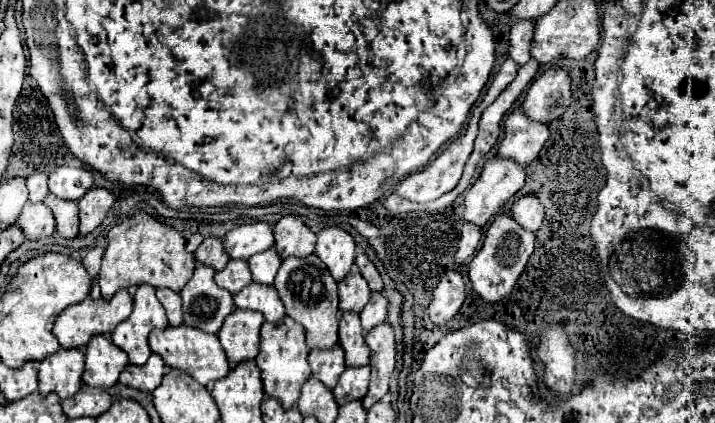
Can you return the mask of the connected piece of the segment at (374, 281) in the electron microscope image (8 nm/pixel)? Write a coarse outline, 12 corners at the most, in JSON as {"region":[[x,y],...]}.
{"region":[[368,254],[356,256],[356,266],[370,290],[382,292],[382,278]]}

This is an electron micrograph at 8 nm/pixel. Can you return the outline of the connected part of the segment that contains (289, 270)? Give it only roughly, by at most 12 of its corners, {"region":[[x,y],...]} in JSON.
{"region":[[316,254],[274,280],[310,348],[338,344],[336,280]]}

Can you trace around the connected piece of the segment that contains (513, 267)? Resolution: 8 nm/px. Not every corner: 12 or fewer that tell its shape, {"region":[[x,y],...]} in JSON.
{"region":[[502,212],[468,266],[482,300],[514,288],[536,234]]}

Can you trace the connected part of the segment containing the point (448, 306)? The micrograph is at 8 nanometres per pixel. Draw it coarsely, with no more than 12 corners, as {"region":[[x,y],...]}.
{"region":[[448,270],[434,288],[428,308],[434,324],[446,324],[460,310],[466,286]]}

